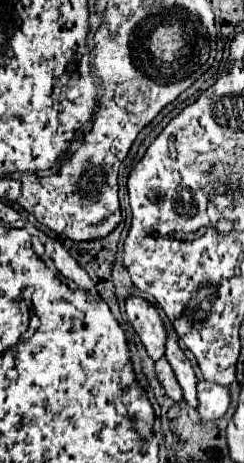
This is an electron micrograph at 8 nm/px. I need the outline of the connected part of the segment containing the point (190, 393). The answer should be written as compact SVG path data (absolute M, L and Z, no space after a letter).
M166 341L166 353L164 357L168 359L182 391L184 391L184 401L190 405L190 407L196 407L196 377L194 377L194 371L192 371L192 365L188 361L188 357L184 355L184 351L178 347L176 341Z

